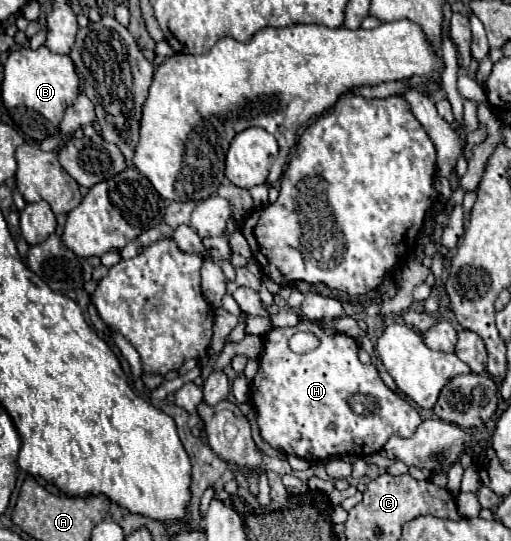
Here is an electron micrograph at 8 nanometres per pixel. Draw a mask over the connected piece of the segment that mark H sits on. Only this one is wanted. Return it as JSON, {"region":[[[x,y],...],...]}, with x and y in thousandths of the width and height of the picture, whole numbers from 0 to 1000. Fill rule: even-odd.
{"region":[[[595,593],[560,608],[528,608],[517,619],[517,645],[509,652],[505,675],[509,682],[493,701],[489,738],[505,763],[509,800],[517,815],[528,819],[528,826],[560,841],[583,841],[607,856],[642,852],[646,845],[665,845],[665,841],[716,845],[740,837],[751,826],[751,819],[763,811],[763,804],[779,804],[795,811],[810,804],[818,782],[826,782],[818,760],[751,712],[728,671],[720,675],[705,671],[701,634],[689,623],[669,616],[642,623],[618,597]],[[583,612],[603,612],[618,619],[626,627],[626,638],[595,656],[575,652],[564,641],[564,630]]]}

